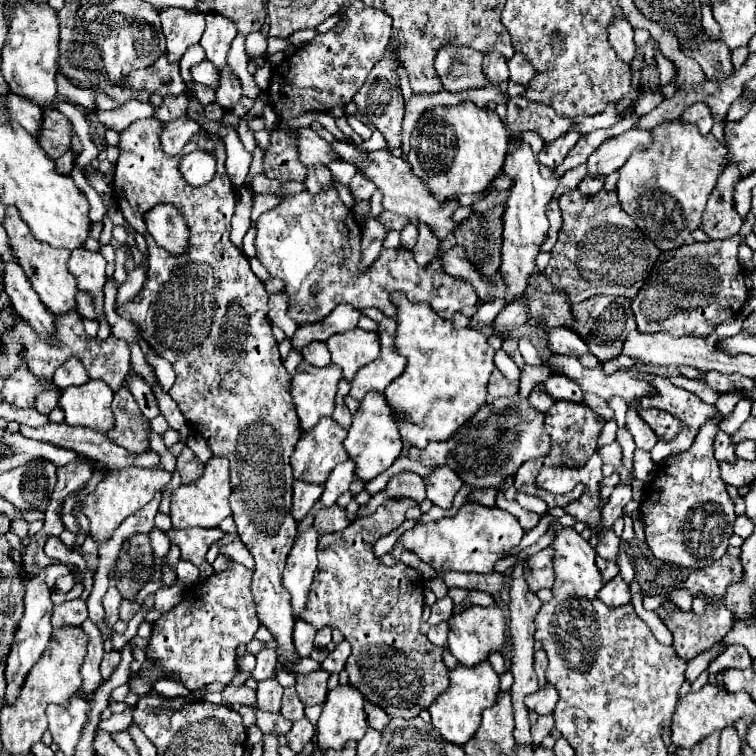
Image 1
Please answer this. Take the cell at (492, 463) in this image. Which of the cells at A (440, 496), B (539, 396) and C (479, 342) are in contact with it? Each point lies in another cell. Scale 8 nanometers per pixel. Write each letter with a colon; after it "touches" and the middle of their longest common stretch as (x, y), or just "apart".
A: touches (452, 470)
B: touches (534, 406)
C: touches (453, 433)

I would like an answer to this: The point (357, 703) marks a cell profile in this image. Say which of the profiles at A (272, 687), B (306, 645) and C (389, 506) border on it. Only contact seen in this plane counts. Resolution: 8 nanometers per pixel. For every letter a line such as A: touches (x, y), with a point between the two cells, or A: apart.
A: apart
B: apart
C: touches (359, 690)

